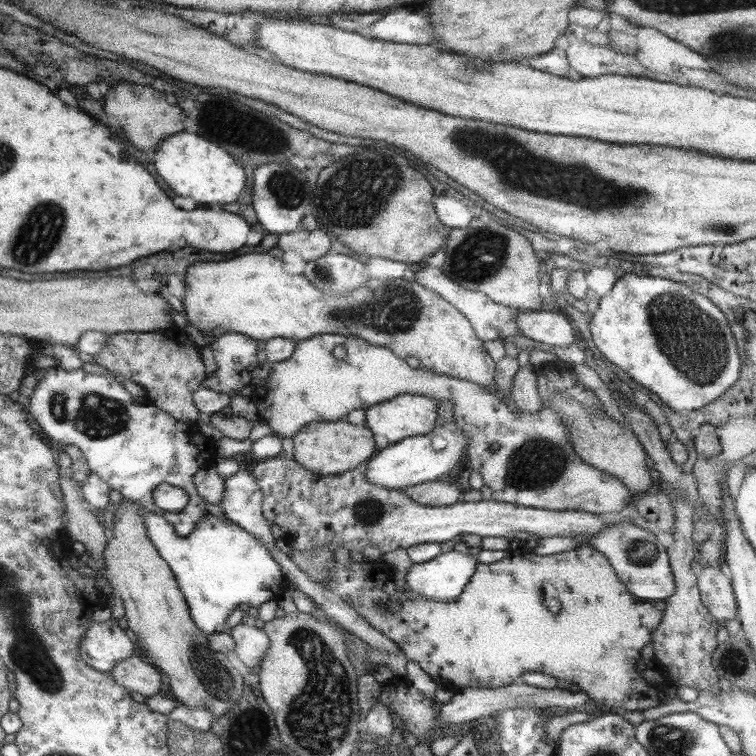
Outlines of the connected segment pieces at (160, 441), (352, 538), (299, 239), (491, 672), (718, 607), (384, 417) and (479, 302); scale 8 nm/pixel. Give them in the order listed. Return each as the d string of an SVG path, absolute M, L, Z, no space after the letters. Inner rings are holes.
M57 363L53 367L44 368L44 371L40 370L38 374L41 374L41 379L38 380L33 394L26 400L27 409L32 414L34 422L40 425L52 442L58 442L60 448L68 444L78 447L86 457L90 472L98 474L112 490L118 490L123 498L132 500L136 506L144 508L146 513L163 516L178 536L188 536L196 529L196 523L210 514L206 509L205 500L194 486L194 475L202 466L206 467L208 460L212 460L215 444L212 443L212 439L200 432L197 424L172 418L171 414L160 410L154 403L144 403L143 400L133 397L110 374L96 375L83 369L66 371L58 367ZM162 483L188 492L188 506L178 513L169 513L156 506L153 492Z
M282 456L270 458L270 460L260 461L254 468L254 478L259 484L264 500L262 503L263 515L270 524L278 525L282 529L281 539L290 547L300 551L311 549L312 547L326 546L334 552L339 546L344 546L349 550L357 550L364 554L368 544L376 544L380 552L386 553L398 548L408 548L422 543L443 543L458 540L459 537L467 534L478 534L484 537L506 537L522 530L538 537L560 536L570 537L570 535L596 535L598 531L610 527L596 514L588 511L568 510L566 512L533 509L494 499L477 502L466 502L459 500L448 506L424 506L422 503L412 501L404 490L386 489L384 486L370 483L366 479L366 466L368 461L354 470L338 474L320 474L312 471L304 472L303 466L290 457Z
M297 230L288 234L280 234L277 247L284 252L294 250L300 253L306 262L320 258L331 250L330 234L325 230Z
M578 545L578 547L568 550L563 553L540 556L534 553L513 555L512 552L501 559L500 561L492 564L479 563L476 566L475 574L471 578L471 582L463 590L463 594L460 594L454 602L436 602L432 599L426 599L420 594L410 591L410 589L404 589L404 591L396 591L396 584L394 583L393 574L386 573L384 571L384 562L372 563L368 561L354 561L351 560L350 566L338 563L334 559L329 562L328 571L330 572L330 582L326 583L326 590L332 592L332 594L338 594L344 602L348 602L362 618L372 626L376 628L378 632L381 632L389 640L396 643L406 655L408 661L416 662L421 670L424 670L432 679L438 679L440 683L444 682L446 685L453 689L464 688L502 688L519 681L523 674L527 672L541 672L546 673L558 679L558 682L562 685L578 685L580 690L589 694L591 700L598 702L601 705L609 707L622 707L625 712L630 711L645 711L651 707L658 707L662 701L672 698L672 695L664 693L662 690L658 692L658 688L650 688L650 685L641 677L636 674L636 664L638 664L638 658L640 658L640 650L647 646L652 641L652 633L655 632L656 627L662 622L664 613L666 612L667 604L665 601L644 601L641 598L633 595L627 588L626 584L619 578L618 572L615 567L608 561L608 557L604 553L600 553L599 550L594 549L592 545ZM544 582L550 582L556 586L558 590L558 598L560 598L561 606L560 612L554 614L550 612L546 606L544 606Z
M712 566L700 568L698 574L699 590L703 602L721 625L736 618L736 603L733 584L720 570Z
M401 394L384 401L379 405L366 408L366 427L374 434L386 436L389 444L400 442L403 438L428 434L436 428L438 420L438 399L428 397L428 395Z
M434 261L424 262L418 270L415 272L416 282L420 285L427 287L428 290L434 291L436 294L446 299L448 303L451 303L458 311L462 312L468 320L471 321L471 325L475 328L475 332L484 342L498 339L506 339L509 336L516 337L518 332L518 325L516 325L517 310L513 307L506 307L493 302L486 294L480 291L473 291L462 288L459 284L456 284L449 276L446 276L444 272L440 272L438 268L430 268L434 264Z

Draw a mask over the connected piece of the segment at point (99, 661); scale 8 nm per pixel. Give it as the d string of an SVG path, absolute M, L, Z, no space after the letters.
M114 617L105 622L92 621L79 647L83 662L100 673L111 673L121 661L137 652L136 643L129 640Z

